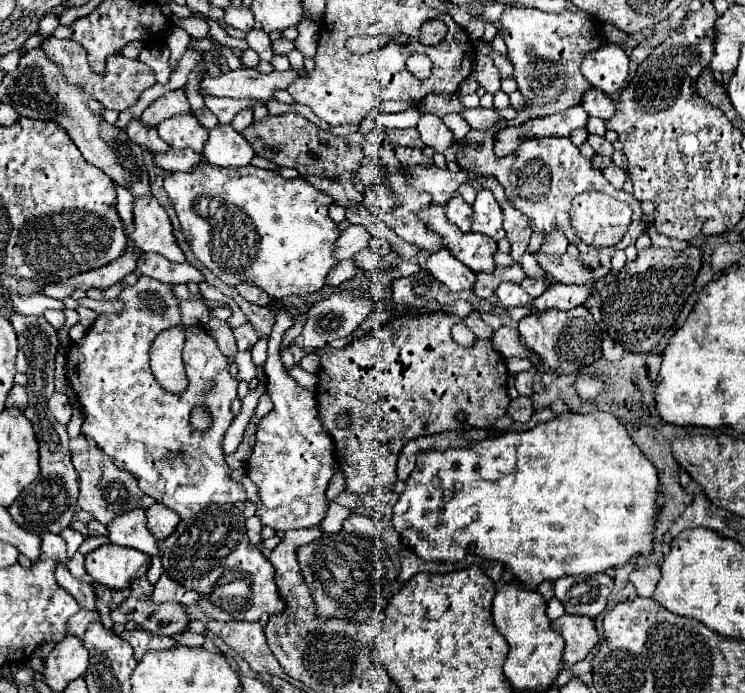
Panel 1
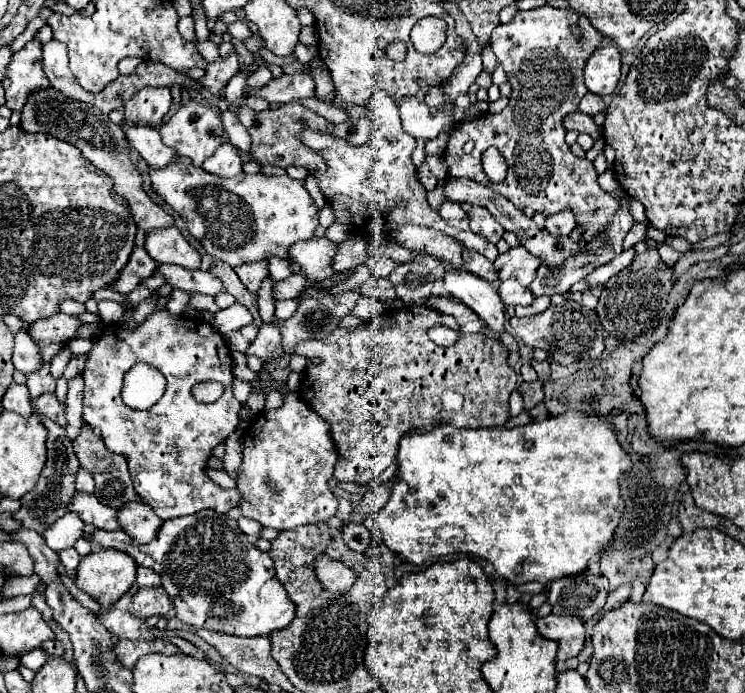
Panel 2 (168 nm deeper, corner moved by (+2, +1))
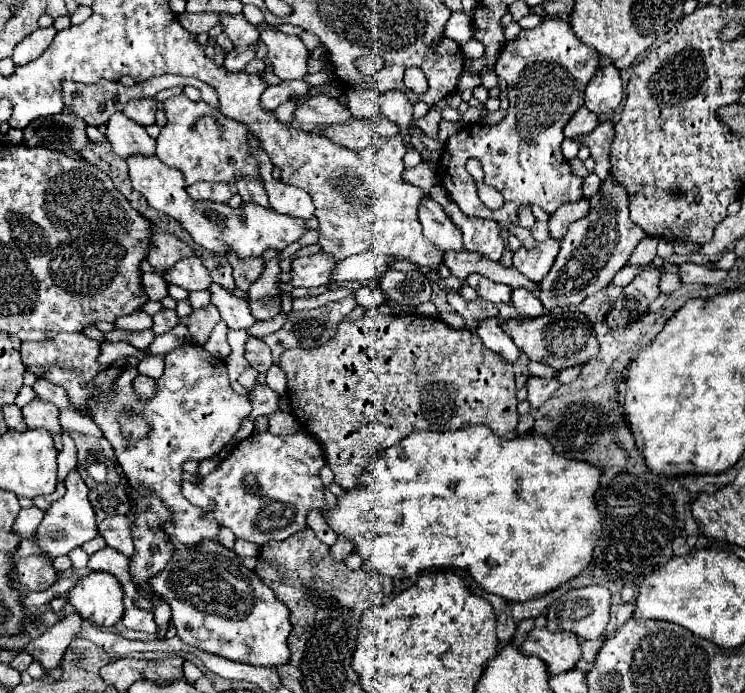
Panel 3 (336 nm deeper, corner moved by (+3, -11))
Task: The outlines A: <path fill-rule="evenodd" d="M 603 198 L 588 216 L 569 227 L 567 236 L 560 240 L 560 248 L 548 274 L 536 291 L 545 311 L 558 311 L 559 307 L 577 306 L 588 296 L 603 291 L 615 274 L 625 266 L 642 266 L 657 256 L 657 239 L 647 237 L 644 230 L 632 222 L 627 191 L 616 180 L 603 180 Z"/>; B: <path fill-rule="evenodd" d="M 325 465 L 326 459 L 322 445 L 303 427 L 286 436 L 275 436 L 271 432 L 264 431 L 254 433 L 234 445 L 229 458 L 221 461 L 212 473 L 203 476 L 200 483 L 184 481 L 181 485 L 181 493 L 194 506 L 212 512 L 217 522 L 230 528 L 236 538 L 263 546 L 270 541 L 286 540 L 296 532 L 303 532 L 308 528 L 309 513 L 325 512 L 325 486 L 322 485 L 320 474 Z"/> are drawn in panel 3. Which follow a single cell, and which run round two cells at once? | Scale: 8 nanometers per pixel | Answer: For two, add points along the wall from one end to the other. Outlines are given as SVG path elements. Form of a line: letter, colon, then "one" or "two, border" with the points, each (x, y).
A: two, border (645, 235), (631, 252), (627, 263)
B: one

